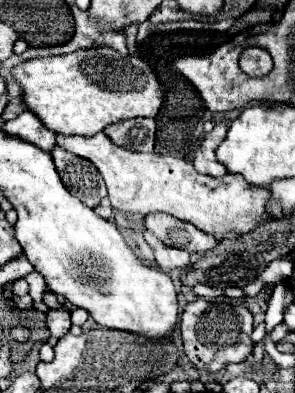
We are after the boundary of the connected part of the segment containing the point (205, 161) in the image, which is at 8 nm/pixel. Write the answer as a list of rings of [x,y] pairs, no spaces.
[[[216,124],[214,130],[210,134],[206,134],[206,138],[202,140],[198,152],[196,152],[196,158],[194,158],[194,168],[200,172],[200,174],[208,174],[208,176],[224,176],[228,170],[224,164],[220,164],[216,160],[216,148],[218,144],[226,138],[226,132],[228,132],[228,126],[226,124]]]

